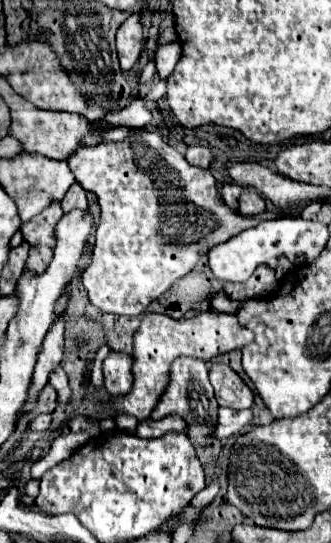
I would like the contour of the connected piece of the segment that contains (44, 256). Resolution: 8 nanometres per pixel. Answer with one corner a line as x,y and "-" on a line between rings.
51,204
51,208
35,216
35,220
23,222
19,228
19,232
23,234
23,242
31,246
25,264
25,268
31,272
43,272
43,268
47,268
47,264
51,262
51,252
55,248
55,220
59,220
57,214
63,216
61,206

